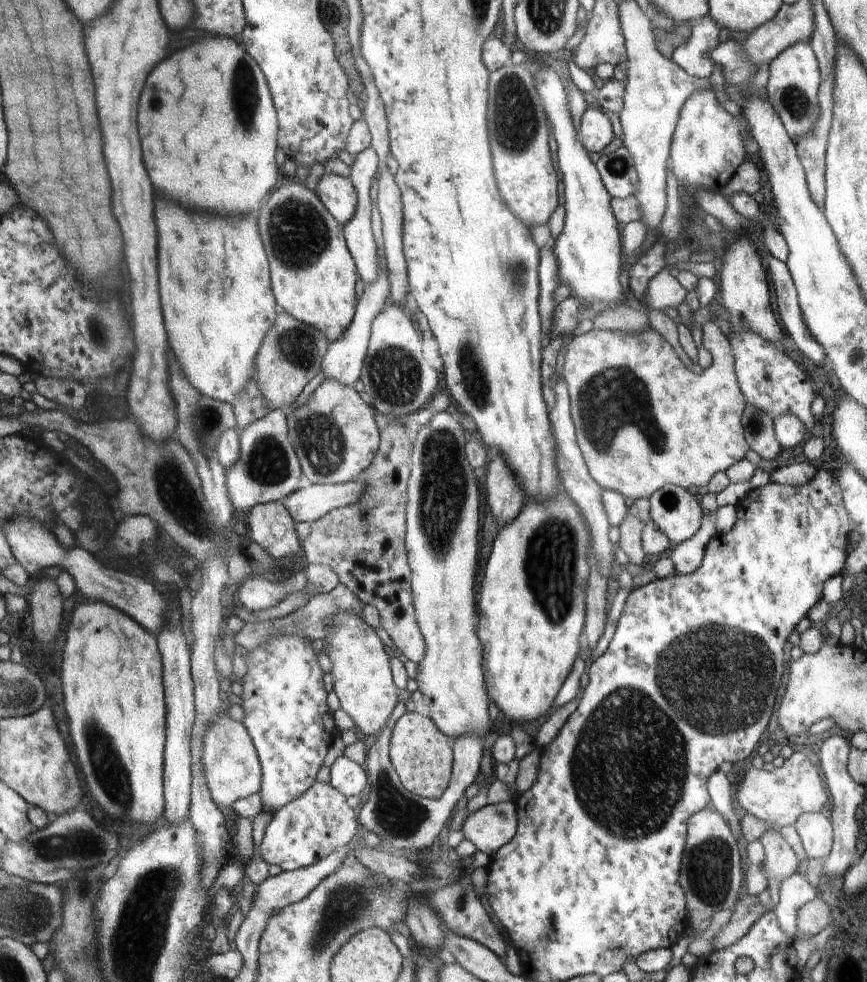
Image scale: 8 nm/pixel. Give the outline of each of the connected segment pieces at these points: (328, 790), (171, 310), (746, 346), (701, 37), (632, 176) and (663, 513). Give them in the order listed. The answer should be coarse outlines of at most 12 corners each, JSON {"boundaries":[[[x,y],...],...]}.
{"boundaries":[[[315,782],[273,813],[254,844],[282,871],[352,842],[343,791]],[[158,202],[172,352],[202,395],[256,379],[278,300],[254,214]],[[733,332],[736,380],[774,420],[815,428],[804,370],[756,332]],[[707,15],[671,61],[686,74],[709,78],[720,29]],[[621,146],[596,160],[613,199],[631,197],[639,174]],[[681,486],[649,498],[671,548],[702,528],[700,502]]]}

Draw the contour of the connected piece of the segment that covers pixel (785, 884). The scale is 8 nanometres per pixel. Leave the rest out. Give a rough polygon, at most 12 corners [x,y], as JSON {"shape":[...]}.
{"shape":[[806,876],[780,882],[774,908],[780,927],[794,939],[798,910],[817,897]]}

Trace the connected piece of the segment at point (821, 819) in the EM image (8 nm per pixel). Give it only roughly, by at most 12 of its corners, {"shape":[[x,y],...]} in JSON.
{"shape":[[800,814],[794,825],[808,859],[822,861],[833,846],[824,814]]}

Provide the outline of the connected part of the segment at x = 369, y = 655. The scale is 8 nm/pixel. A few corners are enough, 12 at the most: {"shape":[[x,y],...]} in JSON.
{"shape":[[348,612],[325,640],[333,691],[360,737],[398,702],[385,644]]}

